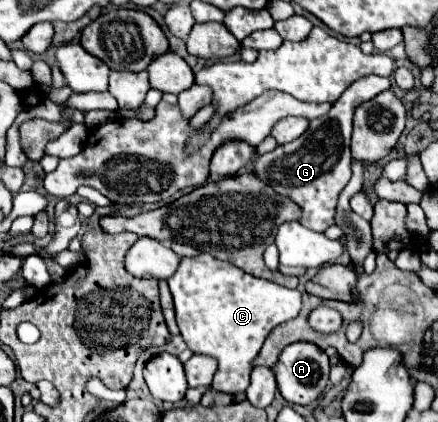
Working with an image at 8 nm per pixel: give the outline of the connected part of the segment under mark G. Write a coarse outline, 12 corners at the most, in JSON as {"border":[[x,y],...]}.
{"border":[[353,82],[295,142],[259,156],[253,174],[325,232],[351,178],[359,104],[391,88]]}

